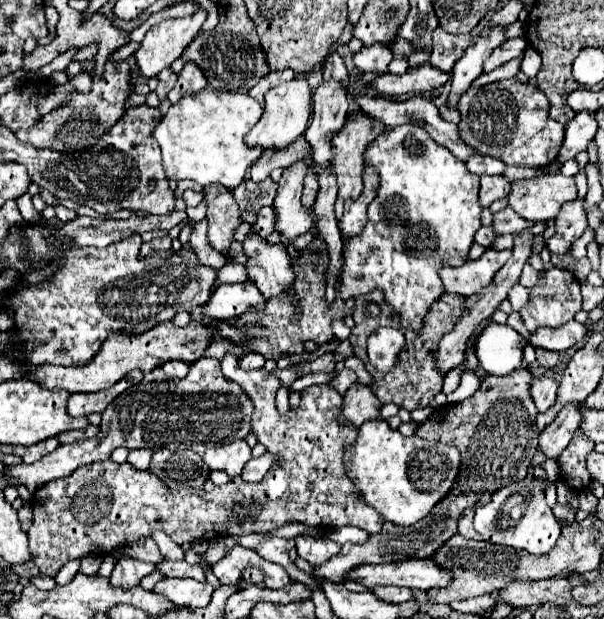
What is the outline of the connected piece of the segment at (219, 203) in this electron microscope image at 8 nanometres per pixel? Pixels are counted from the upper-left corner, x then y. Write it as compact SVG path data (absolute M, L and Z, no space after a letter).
M212 184L204 188L208 198L208 244L222 256L230 254L230 244L234 242L234 232L242 224L240 208L228 188Z

